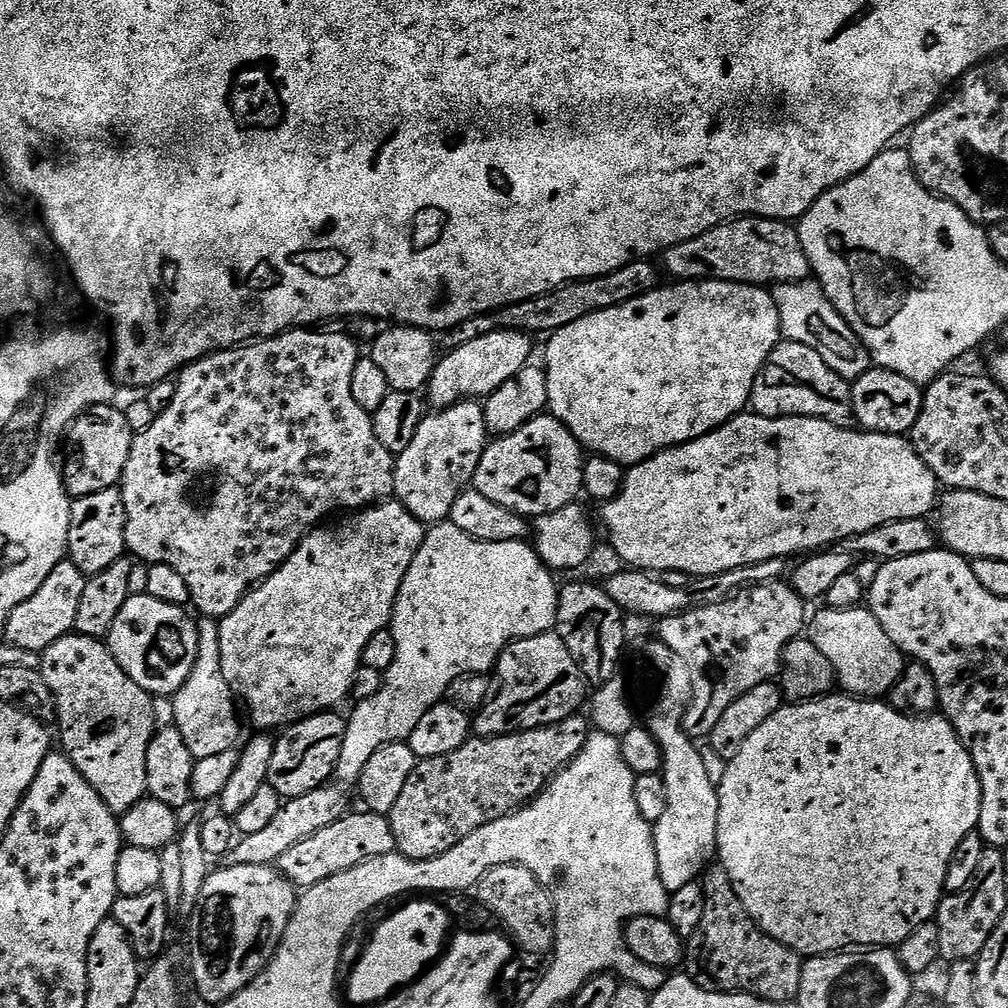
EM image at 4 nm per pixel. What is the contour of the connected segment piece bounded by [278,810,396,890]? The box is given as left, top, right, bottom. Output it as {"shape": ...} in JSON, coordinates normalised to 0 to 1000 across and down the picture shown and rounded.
{"shape":[[[364,804],[356,805],[346,805],[335,815],[319,819],[315,827],[300,831],[300,835],[288,839],[288,843],[284,843],[276,855],[278,865],[295,882],[301,883],[311,881],[315,875],[323,875],[323,871],[331,871],[331,867],[339,867],[367,851],[390,848],[393,845],[393,832],[384,810]]]}

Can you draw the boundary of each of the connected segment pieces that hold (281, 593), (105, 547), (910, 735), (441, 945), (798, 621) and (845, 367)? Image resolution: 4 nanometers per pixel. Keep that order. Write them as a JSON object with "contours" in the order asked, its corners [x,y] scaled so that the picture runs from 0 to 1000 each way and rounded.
{"contours":[[[[386,494],[376,500],[370,500],[368,504],[359,504],[342,511],[338,520],[330,524],[314,522],[302,533],[302,537],[288,550],[288,554],[278,563],[270,566],[263,575],[259,575],[253,583],[238,594],[236,601],[228,609],[224,609],[217,616],[218,620],[218,644],[220,645],[220,669],[224,677],[230,682],[231,688],[236,691],[237,697],[246,701],[246,710],[255,718],[255,723],[270,724],[266,722],[281,723],[287,718],[293,718],[295,714],[301,714],[303,710],[310,710],[313,706],[332,703],[341,693],[346,693],[351,669],[357,664],[359,645],[363,645],[363,637],[375,629],[375,625],[385,623],[389,617],[389,606],[395,593],[395,585],[403,573],[403,565],[407,565],[407,558],[415,550],[423,531],[422,521],[417,519],[403,502],[399,502],[396,496]]],[[[118,483],[97,486],[97,490],[85,490],[72,495],[66,551],[83,566],[84,571],[97,569],[113,562],[113,558],[124,551],[124,526],[123,494]]],[[[844,688],[829,689],[814,690],[813,694],[779,697],[768,709],[760,712],[760,716],[756,716],[756,720],[752,720],[752,724],[748,724],[748,728],[744,728],[744,732],[740,732],[736,744],[732,744],[730,751],[721,755],[722,763],[712,779],[714,799],[712,800],[710,843],[713,856],[720,863],[720,867],[724,867],[724,875],[728,875],[728,883],[732,887],[736,899],[740,899],[744,911],[748,911],[748,915],[760,928],[772,935],[776,935],[784,942],[791,944],[796,950],[820,948],[824,945],[838,942],[885,940],[886,938],[892,938],[899,931],[903,931],[903,927],[907,927],[907,923],[911,923],[911,919],[922,916],[929,908],[929,900],[933,898],[934,893],[938,888],[937,876],[938,875],[938,863],[942,859],[942,851],[946,851],[946,843],[950,843],[950,835],[954,835],[954,831],[958,831],[960,825],[969,824],[972,815],[972,805],[974,804],[974,780],[970,772],[970,764],[966,760],[958,740],[950,732],[946,720],[938,711],[935,708],[906,710],[900,706],[891,705],[890,702],[886,702],[884,698],[873,692],[850,692]]],[[[413,891],[410,897],[397,901],[373,926],[365,937],[365,941],[357,948],[357,953],[349,960],[345,968],[345,992],[349,996],[376,997],[377,993],[384,992],[386,988],[402,981],[410,972],[417,971],[434,952],[437,951],[442,938],[446,933],[444,913],[437,901],[429,900],[424,891]]],[[[773,574],[759,579],[748,579],[745,583],[737,583],[723,595],[688,601],[680,607],[671,607],[668,611],[658,612],[654,616],[653,635],[660,638],[681,659],[687,670],[688,690],[679,712],[679,722],[686,731],[701,731],[708,724],[708,720],[712,720],[712,712],[720,708],[724,696],[740,688],[740,685],[748,685],[748,681],[761,679],[767,673],[773,672],[776,649],[780,641],[799,626],[798,603],[800,596],[786,584],[785,578]]],[[[809,277],[794,278],[791,282],[772,282],[765,287],[765,291],[772,304],[778,337],[787,337],[796,343],[804,343],[804,347],[812,347],[812,351],[815,351],[815,359],[819,359],[823,367],[842,379],[859,371],[866,364],[865,352],[861,350],[860,343],[854,339],[851,331],[847,331],[839,315],[831,312]]]]}

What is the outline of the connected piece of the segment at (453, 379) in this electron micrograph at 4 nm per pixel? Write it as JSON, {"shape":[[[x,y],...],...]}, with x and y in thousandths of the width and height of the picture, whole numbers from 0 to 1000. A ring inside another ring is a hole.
{"shape":[[[493,325],[470,339],[441,348],[433,358],[433,366],[425,377],[423,397],[430,406],[439,407],[457,401],[460,397],[483,395],[490,391],[506,375],[525,364],[529,334],[523,329],[511,329],[505,325]]]}

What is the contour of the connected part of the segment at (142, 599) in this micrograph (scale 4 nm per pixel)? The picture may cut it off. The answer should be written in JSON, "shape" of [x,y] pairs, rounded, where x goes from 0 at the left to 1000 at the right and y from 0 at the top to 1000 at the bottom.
{"shape":[[[146,589],[128,590],[105,632],[117,661],[152,691],[174,691],[185,673],[188,673],[188,665],[192,665],[198,625],[195,616],[190,616],[183,606],[178,599],[166,599]]]}

